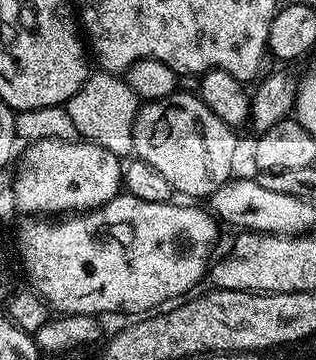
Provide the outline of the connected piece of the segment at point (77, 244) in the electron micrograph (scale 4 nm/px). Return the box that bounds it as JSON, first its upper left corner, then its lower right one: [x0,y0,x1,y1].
[17,192,219,316]

